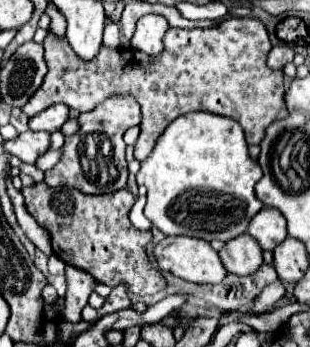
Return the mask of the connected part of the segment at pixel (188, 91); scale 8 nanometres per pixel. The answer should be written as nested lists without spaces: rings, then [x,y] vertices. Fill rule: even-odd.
[[[227,18],[213,28],[169,28],[163,42],[165,50],[155,58],[131,50],[101,48],[95,60],[85,62],[77,58],[67,40],[59,40],[49,32],[43,42],[49,72],[41,88],[21,110],[27,116],[37,116],[45,108],[63,102],[77,112],[89,112],[109,96],[133,96],[143,110],[141,136],[135,142],[135,158],[139,162],[149,156],[155,140],[169,122],[193,110],[215,112],[237,120],[247,144],[261,144],[265,128],[289,114],[283,100],[283,72],[267,66],[271,42],[261,20]]]

